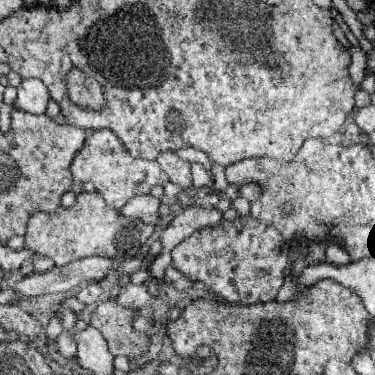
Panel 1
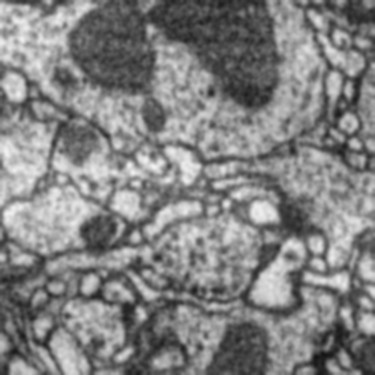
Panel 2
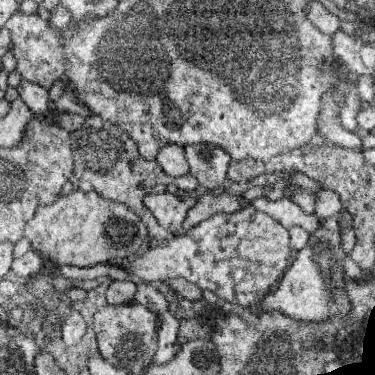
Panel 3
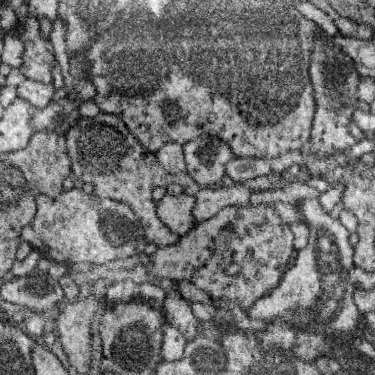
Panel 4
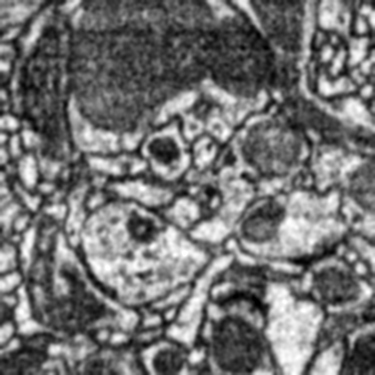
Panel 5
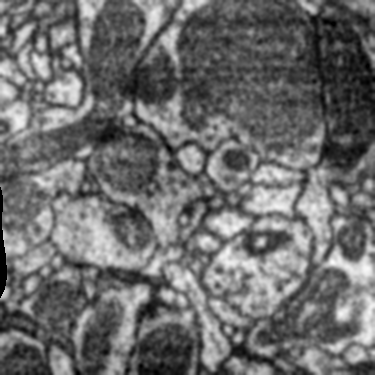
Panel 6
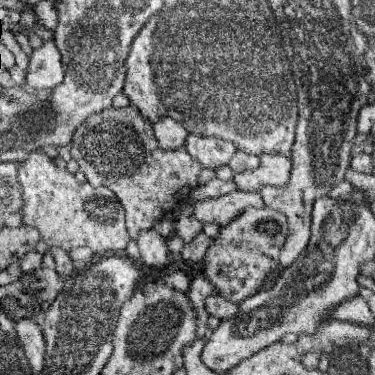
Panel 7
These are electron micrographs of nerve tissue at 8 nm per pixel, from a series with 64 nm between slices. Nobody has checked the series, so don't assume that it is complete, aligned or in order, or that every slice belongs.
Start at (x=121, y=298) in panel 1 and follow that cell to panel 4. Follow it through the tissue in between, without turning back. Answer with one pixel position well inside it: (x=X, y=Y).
(x=153, y=296)

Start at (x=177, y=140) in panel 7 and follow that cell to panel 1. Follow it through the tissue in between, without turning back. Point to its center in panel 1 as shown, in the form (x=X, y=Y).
(x=179, y=171)

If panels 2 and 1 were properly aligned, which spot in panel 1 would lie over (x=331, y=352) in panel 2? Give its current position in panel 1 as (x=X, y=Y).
(x=362, y=348)

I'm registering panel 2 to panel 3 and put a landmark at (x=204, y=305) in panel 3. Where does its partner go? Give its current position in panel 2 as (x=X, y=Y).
(x=175, y=302)

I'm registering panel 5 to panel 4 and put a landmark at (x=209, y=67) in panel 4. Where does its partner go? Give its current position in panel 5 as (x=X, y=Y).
(x=165, y=67)

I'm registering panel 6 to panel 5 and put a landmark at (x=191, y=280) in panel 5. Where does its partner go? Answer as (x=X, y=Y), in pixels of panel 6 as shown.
(x=205, y=293)

